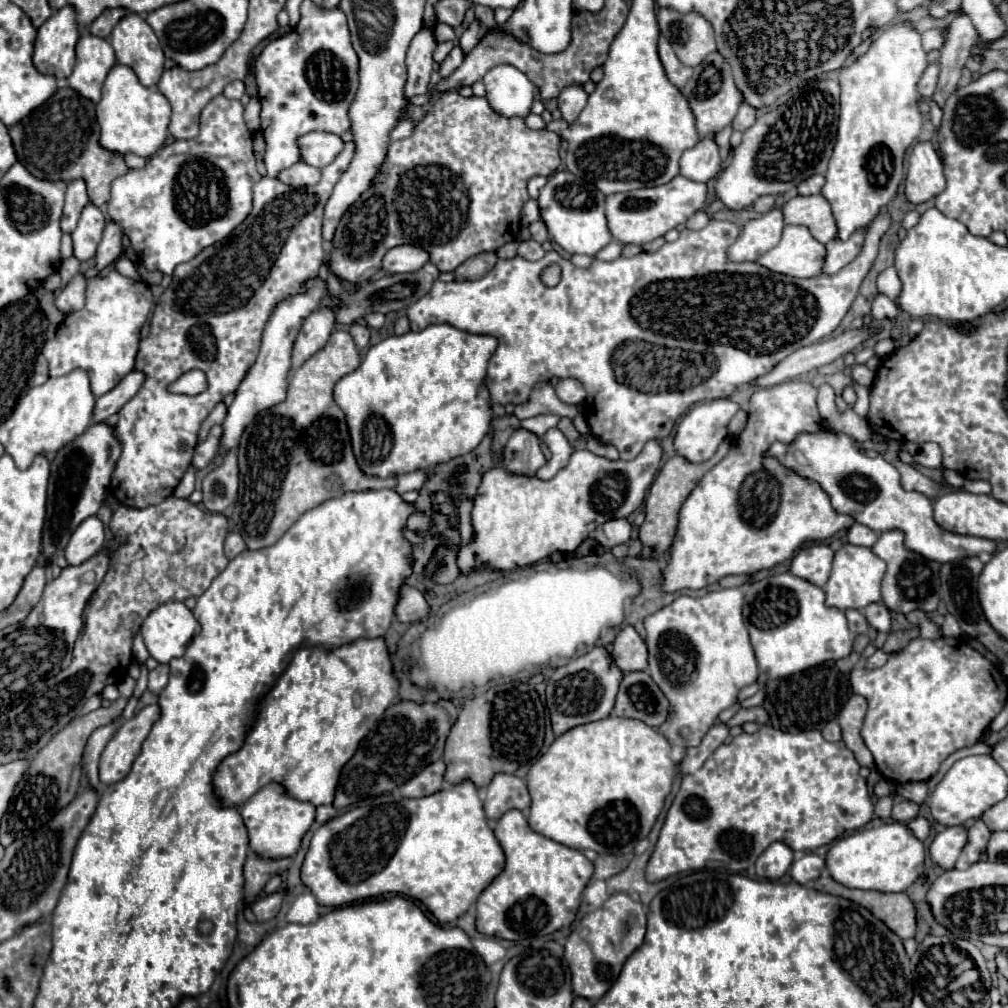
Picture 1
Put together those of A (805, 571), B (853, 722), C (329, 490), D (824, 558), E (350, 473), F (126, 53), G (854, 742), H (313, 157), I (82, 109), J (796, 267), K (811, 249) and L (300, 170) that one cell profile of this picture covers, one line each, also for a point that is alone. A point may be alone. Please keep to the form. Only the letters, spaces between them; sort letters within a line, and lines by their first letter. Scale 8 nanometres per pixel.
A D
B G
C E
F
H
I
J K
L

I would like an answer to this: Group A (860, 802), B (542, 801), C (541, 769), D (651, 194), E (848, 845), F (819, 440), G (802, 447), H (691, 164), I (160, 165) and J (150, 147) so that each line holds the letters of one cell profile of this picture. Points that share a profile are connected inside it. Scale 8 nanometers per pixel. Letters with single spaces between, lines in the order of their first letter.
A
B C
D
E
F G
H
I
J

